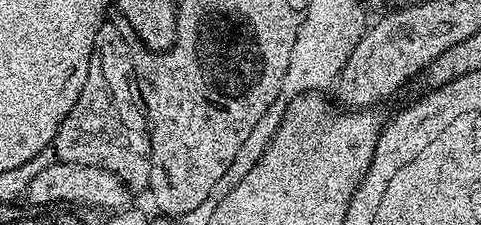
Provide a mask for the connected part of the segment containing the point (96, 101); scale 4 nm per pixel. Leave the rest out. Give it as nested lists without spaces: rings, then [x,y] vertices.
[[[110,21],[100,22],[95,34],[95,49],[91,52],[87,80],[81,93],[75,98],[73,109],[69,109],[65,121],[61,121],[53,146],[58,155],[71,160],[73,165],[93,165],[97,169],[109,169],[120,180],[130,179],[131,183],[138,186],[147,179],[147,131],[143,131],[143,115],[139,115],[139,107],[135,107],[135,99],[131,99],[131,67],[128,66],[126,53],[122,52],[122,44],[117,25]]]

